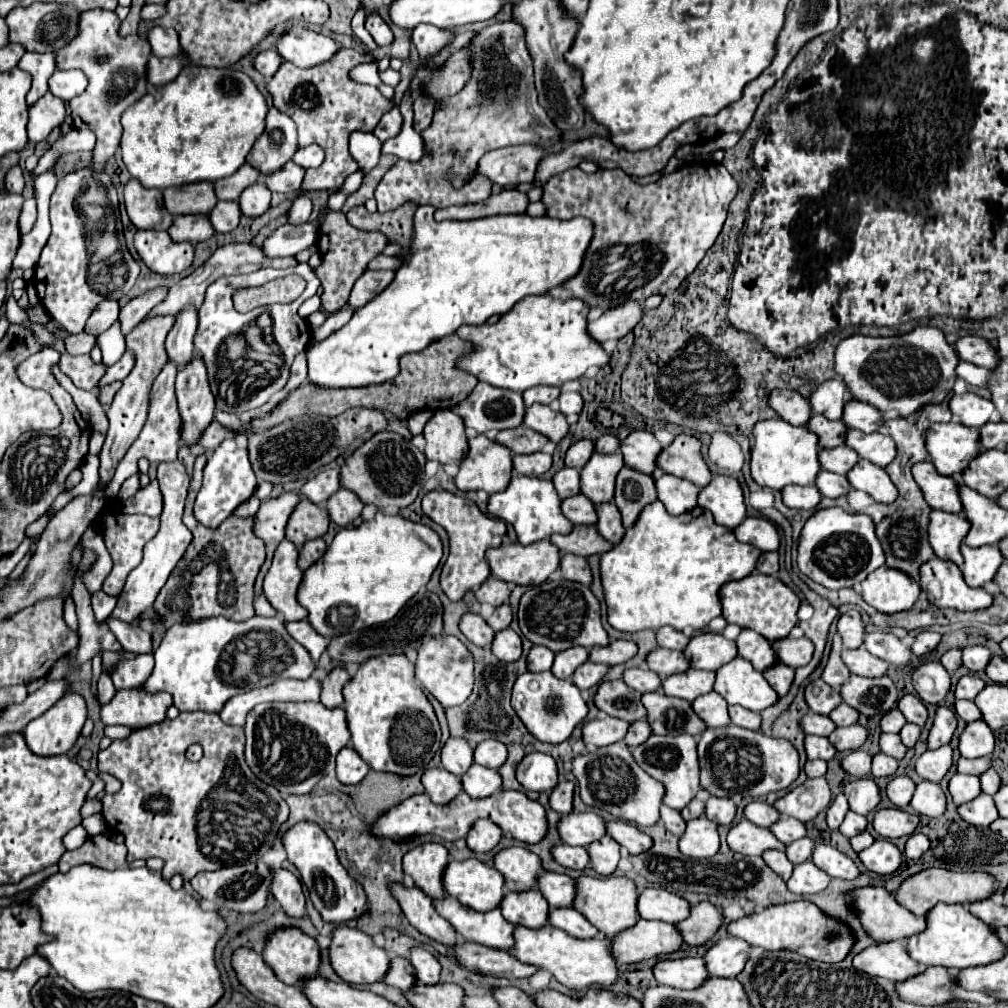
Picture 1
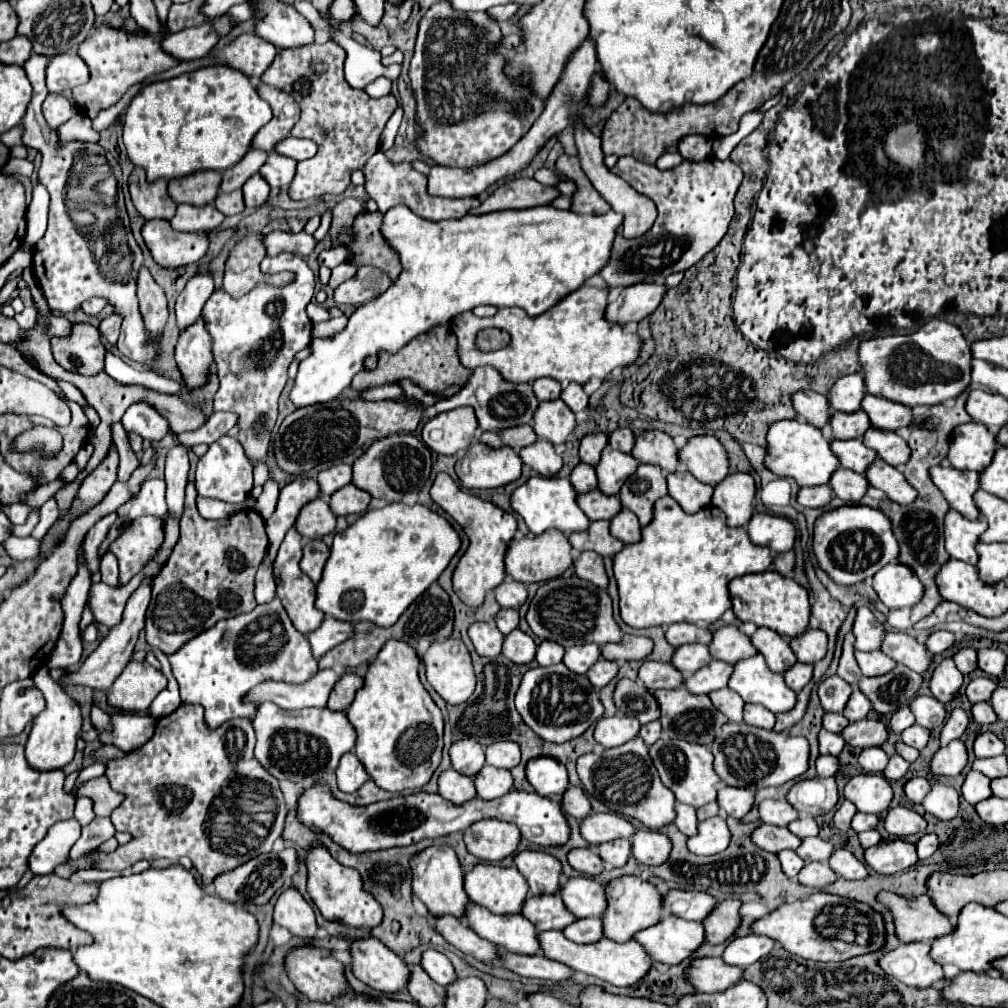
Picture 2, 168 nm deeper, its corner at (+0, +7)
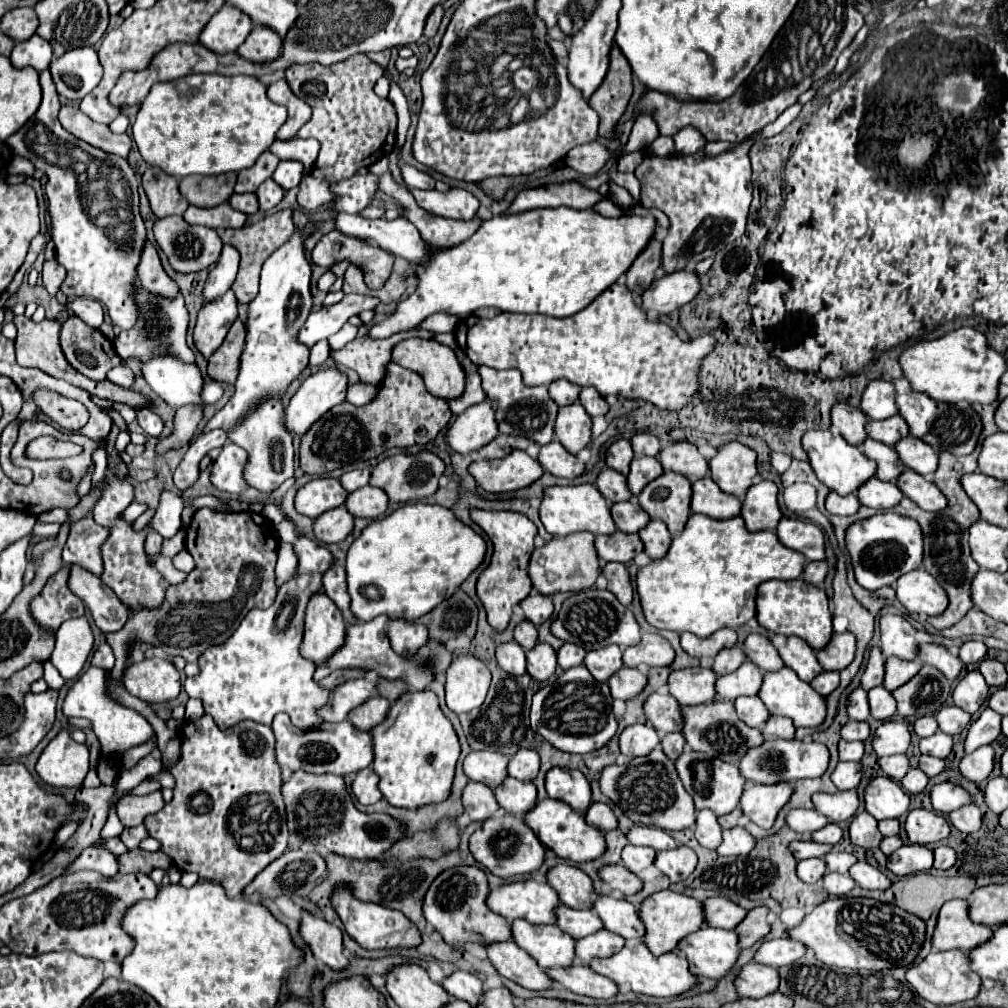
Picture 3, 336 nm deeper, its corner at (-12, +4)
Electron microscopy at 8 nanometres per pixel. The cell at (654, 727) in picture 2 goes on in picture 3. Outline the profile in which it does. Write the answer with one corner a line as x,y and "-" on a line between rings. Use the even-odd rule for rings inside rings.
670,733
670,735
666,735
662,739
662,749
664,749
664,753
666,753
668,759
676,761
680,757
682,749
684,749
684,743
686,741
684,741
684,735
682,733

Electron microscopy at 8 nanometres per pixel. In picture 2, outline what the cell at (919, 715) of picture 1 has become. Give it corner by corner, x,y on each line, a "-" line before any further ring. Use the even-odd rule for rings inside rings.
916,696
910,702
910,710
916,716
916,724
932,730
934,726
942,724
946,720
946,710
942,702
934,700
932,696

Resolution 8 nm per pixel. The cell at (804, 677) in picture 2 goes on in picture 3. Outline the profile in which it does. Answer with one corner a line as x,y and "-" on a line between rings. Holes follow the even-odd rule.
824,671
810,683
822,697
828,697
838,685
840,685
840,673
838,671

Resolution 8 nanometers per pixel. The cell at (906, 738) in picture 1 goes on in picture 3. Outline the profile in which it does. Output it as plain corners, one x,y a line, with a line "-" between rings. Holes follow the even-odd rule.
938,731
932,737
920,741
920,751
924,755
946,759
950,755
950,751
952,751
952,737
946,735
946,733
942,733
942,731

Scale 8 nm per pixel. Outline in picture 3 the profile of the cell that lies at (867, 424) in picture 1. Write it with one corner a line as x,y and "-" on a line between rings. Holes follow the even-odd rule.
912,391
908,395
898,395
896,405
900,409
900,415
910,425
910,435
926,441
930,447
944,449
952,455
970,455
976,449
984,425
980,415
972,409
972,405
934,401
926,393
918,393
918,391

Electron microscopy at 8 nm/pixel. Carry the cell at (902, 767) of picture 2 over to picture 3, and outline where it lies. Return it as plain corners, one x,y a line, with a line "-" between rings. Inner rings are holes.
910,769
910,773
900,781
902,783
902,789
916,795
916,793
922,793
928,785
928,777
922,773
922,769

